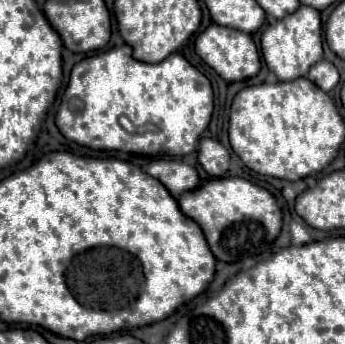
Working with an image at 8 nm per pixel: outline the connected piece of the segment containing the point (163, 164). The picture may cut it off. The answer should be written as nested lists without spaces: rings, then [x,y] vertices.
[[[155,159],[147,165],[147,173],[159,179],[175,199],[179,199],[183,191],[191,191],[199,185],[197,169],[175,159]]]

